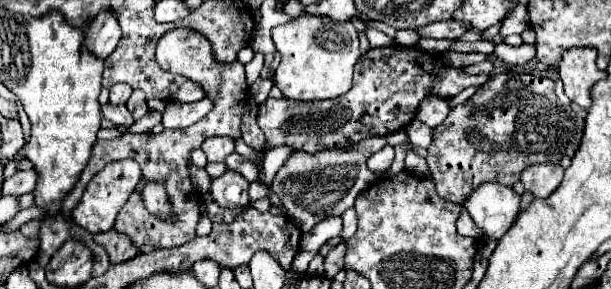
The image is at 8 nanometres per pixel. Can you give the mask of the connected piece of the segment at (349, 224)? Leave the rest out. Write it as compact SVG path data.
M349 207L343 215L343 239L349 239L355 231L357 231L357 211L355 211L355 207Z

